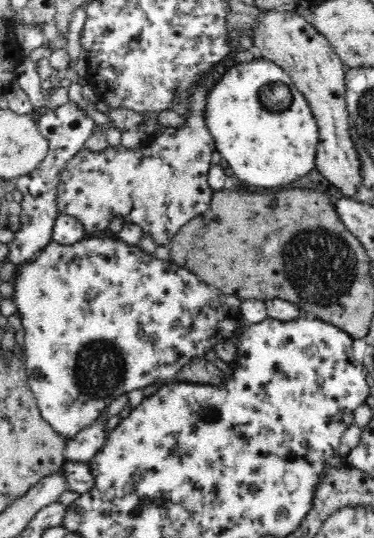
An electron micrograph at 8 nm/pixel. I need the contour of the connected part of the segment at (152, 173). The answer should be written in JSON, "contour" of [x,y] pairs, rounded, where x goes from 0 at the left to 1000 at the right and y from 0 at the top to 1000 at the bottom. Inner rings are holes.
{"contour":[[[540,145],[524,151],[519,169],[492,188],[497,210],[489,214],[489,232],[463,236],[465,247],[393,242],[393,253],[364,275],[337,275],[321,268],[289,270],[273,281],[241,281],[225,273],[179,299],[158,325],[150,362],[155,400],[187,400],[214,409],[230,441],[294,435],[294,414],[313,403],[326,414],[361,414],[380,422],[382,437],[406,444],[417,455],[455,461],[481,424],[540,400],[561,385],[570,368],[572,355],[553,338],[553,322],[567,307],[567,286],[580,277],[575,258],[548,227],[548,199],[556,177],[575,158],[553,160],[537,149]]]}

